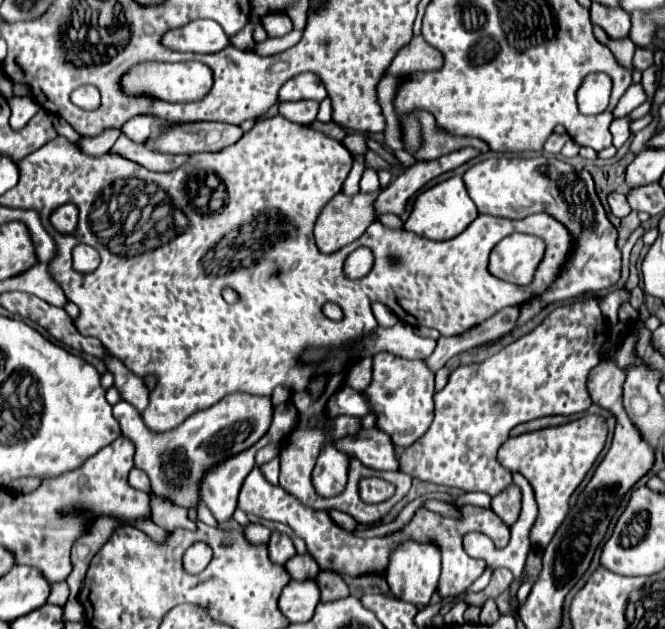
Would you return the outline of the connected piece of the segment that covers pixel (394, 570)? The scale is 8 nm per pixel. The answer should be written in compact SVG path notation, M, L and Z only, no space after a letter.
M405 539L403 543L399 543L399 547L391 551L389 567L385 571L389 589L393 591L393 595L401 601L421 605L421 607L429 605L433 591L437 589L439 575L441 575L441 555L439 555L439 547L435 547L431 539L427 539L427 543L423 545L415 543L413 539Z

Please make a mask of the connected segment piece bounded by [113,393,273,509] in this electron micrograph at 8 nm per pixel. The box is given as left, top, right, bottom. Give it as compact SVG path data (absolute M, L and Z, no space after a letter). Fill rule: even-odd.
M247 393L227 395L213 407L193 413L179 427L163 433L151 431L143 423L141 413L127 401L119 401L117 405L113 405L113 415L119 421L123 435L135 443L135 467L149 475L151 493L157 497L165 497L173 505L197 509L201 503L199 491L203 475L231 455L253 447L269 429L273 405L269 397L257 397Z

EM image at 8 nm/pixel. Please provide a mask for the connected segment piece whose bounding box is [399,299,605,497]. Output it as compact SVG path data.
M585 299L553 309L531 333L513 341L483 363L455 369L449 375L445 389L435 393L435 419L429 431L399 455L401 471L411 477L419 477L421 481L459 487L467 493L483 491L491 497L501 493L513 481L511 471L497 461L497 449L507 441L509 431L517 423L525 423L543 415L573 415L585 411L591 405L585 381L595 363L599 363L599 349L603 343L605 317L597 299Z

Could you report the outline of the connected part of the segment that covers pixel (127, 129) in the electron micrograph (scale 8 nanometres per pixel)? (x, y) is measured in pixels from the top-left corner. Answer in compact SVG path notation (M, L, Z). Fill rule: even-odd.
M137 115L135 119L129 119L121 127L121 131L125 135L129 135L129 139L139 141L139 143L145 143L147 135L153 133L153 123L155 123L155 119L151 119L151 115Z

